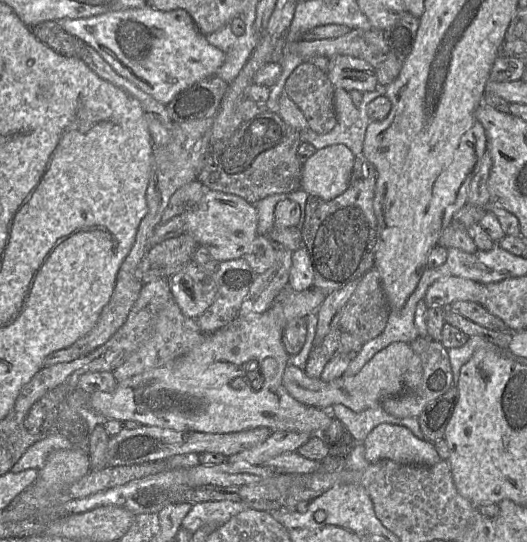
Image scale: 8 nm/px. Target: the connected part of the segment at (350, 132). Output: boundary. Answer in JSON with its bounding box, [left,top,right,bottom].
[299,83,386,157]

